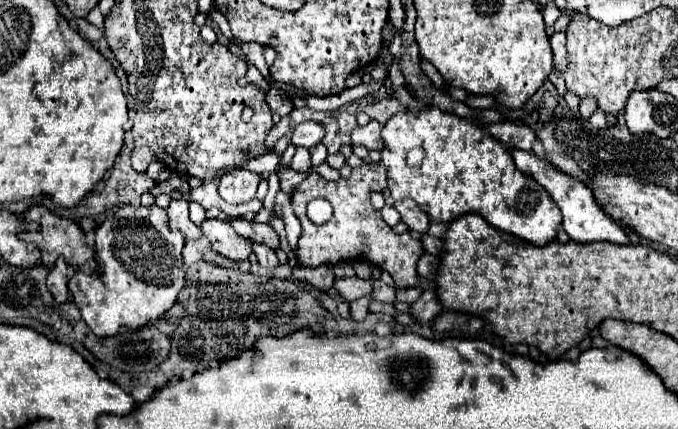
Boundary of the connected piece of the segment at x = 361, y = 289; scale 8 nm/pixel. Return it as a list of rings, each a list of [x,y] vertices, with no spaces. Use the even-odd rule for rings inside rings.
[[[336,278],[332,286],[344,302],[354,302],[362,296],[368,296],[372,292],[372,280],[362,280],[362,278]]]

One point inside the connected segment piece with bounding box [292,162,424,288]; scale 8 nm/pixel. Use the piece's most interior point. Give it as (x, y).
(356, 230)

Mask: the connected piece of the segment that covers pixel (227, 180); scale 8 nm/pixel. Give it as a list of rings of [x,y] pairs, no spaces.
[[[232,170],[220,180],[220,196],[230,204],[242,204],[256,196],[260,176],[250,170]]]

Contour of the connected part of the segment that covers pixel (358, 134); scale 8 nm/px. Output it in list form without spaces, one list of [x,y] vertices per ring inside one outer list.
[[[370,120],[366,126],[358,126],[352,130],[352,144],[362,144],[368,150],[382,150],[384,148],[384,140],[380,136],[382,126],[378,120]]]

